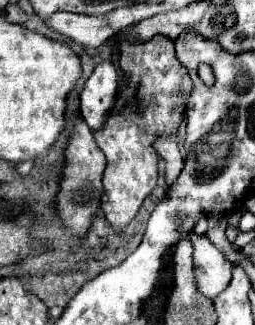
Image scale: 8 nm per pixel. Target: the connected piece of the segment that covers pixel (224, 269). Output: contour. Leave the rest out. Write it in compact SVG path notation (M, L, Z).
M191 232L189 242L193 242L193 272L197 290L205 298L213 300L227 288L231 280L231 264L205 234Z

